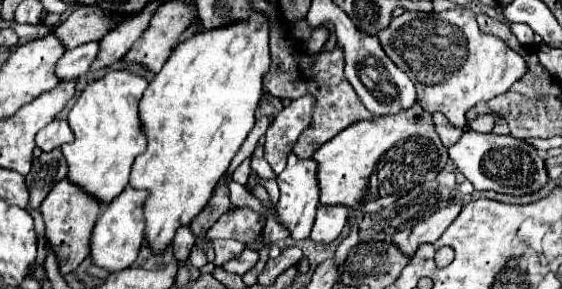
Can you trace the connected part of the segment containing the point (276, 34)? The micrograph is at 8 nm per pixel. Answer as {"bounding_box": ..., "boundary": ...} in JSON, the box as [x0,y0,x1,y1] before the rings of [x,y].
{"bounding_box":[264,17,370,157],"boundary":[[[268,17],[270,21],[270,57],[272,57],[272,65],[270,65],[270,73],[266,73],[264,77],[264,85],[266,89],[280,99],[298,99],[306,93],[310,93],[316,99],[314,105],[314,113],[312,113],[312,121],[308,125],[306,131],[302,131],[300,139],[294,145],[294,155],[296,157],[312,157],[312,153],[324,145],[326,141],[330,141],[332,137],[336,137],[342,129],[350,127],[352,123],[358,121],[368,121],[370,111],[362,105],[362,101],[358,101],[358,97],[354,97],[354,89],[350,89],[350,83],[346,81],[344,73],[342,73],[342,49],[338,49],[338,45],[332,51],[320,51],[318,57],[312,61],[312,57],[304,51],[304,49],[296,49],[294,51],[294,35],[288,27],[288,21],[282,19],[278,23],[278,17]]]}

